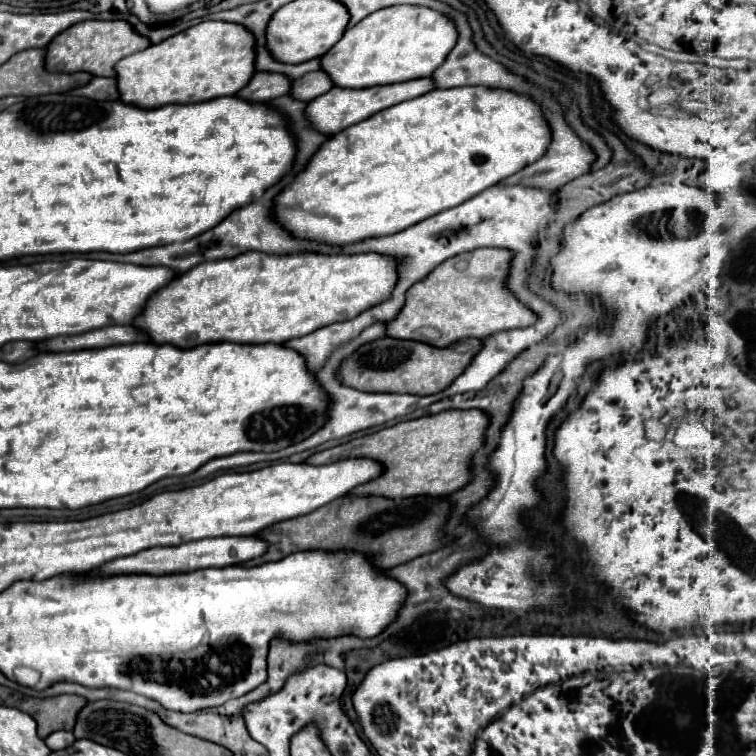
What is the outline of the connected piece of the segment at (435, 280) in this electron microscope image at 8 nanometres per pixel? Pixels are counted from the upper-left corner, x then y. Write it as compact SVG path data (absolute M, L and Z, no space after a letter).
M475 249L445 259L407 291L403 309L385 323L387 337L421 341L433 347L449 347L465 337L483 339L497 331L531 325L537 315L523 307L505 285L511 257L509 251Z

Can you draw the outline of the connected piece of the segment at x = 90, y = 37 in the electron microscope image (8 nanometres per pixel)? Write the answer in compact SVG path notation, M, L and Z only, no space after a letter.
M81 21L77 25L71 25L63 33L59 33L45 49L45 69L51 73L77 73L85 71L99 77L115 77L115 63L131 53L137 53L141 49L149 47L149 41L133 31L133 27L125 21Z

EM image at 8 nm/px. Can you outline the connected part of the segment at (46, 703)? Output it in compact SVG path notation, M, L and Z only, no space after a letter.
M57 695L47 699L27 699L27 705L23 709L35 717L39 737L45 739L53 731L73 729L77 711L85 703L87 701L79 695Z

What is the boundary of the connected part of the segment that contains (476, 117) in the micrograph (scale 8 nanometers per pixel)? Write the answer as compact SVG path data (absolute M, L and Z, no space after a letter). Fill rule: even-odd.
M487 87L433 89L417 99L397 103L331 135L327 143L323 141L309 159L305 171L295 175L293 181L273 199L271 215L293 237L321 241L335 247L393 235L429 215L437 215L465 199L471 199L487 187L497 185L501 179L517 173L521 167L537 161L549 145L549 135L551 131L541 107L537 107L537 103L527 95ZM383 161L387 161L387 175L383 179L371 179L381 169Z

